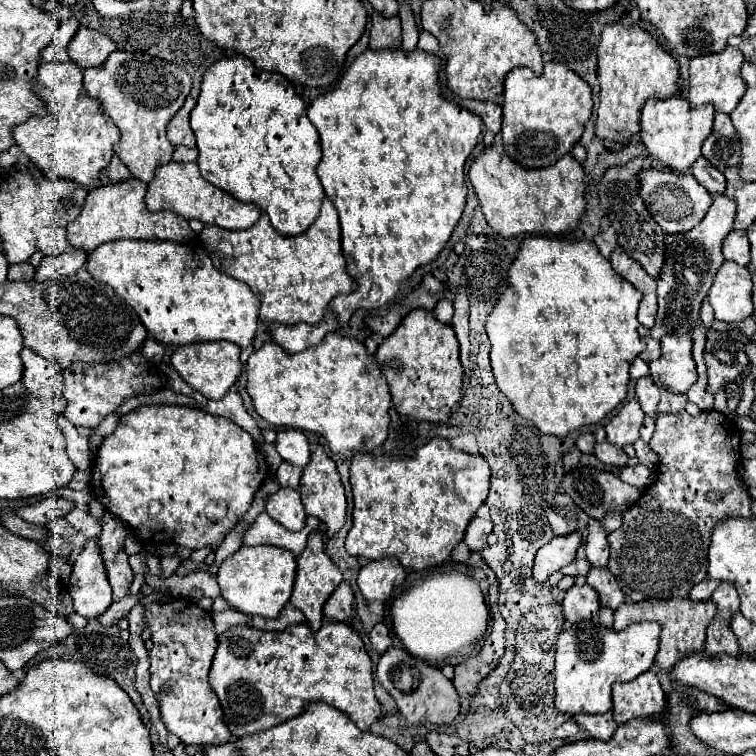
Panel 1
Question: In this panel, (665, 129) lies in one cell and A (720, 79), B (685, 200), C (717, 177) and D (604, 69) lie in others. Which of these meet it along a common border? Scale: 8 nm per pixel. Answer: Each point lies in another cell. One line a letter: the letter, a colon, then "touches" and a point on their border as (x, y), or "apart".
A: touches (700, 106)
B: touches (674, 171)
C: touches (693, 163)
D: touches (643, 106)

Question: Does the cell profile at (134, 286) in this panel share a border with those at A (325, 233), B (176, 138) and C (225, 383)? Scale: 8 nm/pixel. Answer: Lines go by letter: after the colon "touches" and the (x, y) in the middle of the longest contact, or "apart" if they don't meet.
A: touches (232, 277)
B: apart
C: touches (211, 341)

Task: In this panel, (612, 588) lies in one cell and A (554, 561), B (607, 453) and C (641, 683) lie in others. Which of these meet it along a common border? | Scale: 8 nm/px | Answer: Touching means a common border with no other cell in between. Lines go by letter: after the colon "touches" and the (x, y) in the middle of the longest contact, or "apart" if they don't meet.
A: apart
B: apart
C: apart

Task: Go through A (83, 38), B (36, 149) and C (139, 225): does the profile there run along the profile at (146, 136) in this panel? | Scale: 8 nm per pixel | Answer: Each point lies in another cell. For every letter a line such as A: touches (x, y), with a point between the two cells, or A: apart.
A: touches (102, 63)
B: touches (102, 113)
C: touches (139, 180)

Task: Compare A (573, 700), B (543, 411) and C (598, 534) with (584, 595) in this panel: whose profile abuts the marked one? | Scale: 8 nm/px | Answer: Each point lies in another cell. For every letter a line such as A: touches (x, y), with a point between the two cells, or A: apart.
A: touches (581, 621)
B: apart
C: apart

